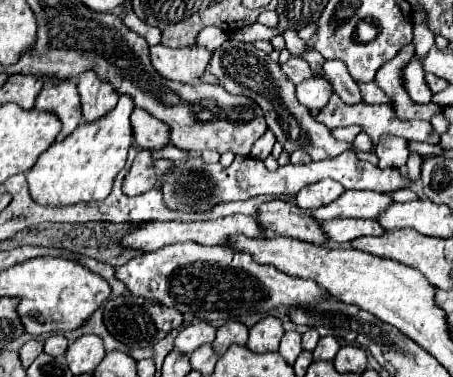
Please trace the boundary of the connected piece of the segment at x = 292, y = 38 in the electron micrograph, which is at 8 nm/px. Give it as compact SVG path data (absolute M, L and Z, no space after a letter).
M285 30L283 38L285 38L285 46L291 52L291 56L299 56L299 52L303 52L307 48L307 44L297 36L295 30Z

